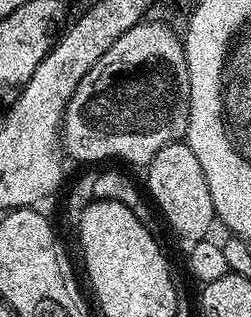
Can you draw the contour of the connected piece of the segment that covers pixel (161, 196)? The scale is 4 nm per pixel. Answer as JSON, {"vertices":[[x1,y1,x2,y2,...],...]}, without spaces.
{"vertices":[[187,141,171,142,162,147,148,161,146,173,146,190,159,217,163,221,165,218,169,228,178,237,185,238,185,243,205,241,211,235,208,233,211,232,212,225,217,225,218,219,214,200,210,200,210,184,206,184,206,172,202,172,202,164,198,164,198,156,194,156]]}

